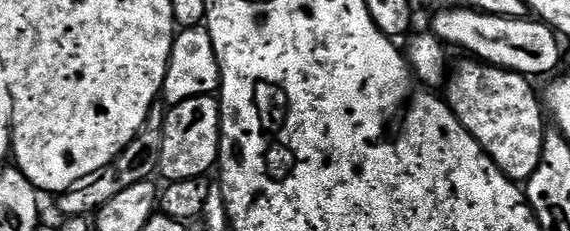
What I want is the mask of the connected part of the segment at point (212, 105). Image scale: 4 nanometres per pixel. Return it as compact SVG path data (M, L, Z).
M217 96L184 99L184 103L169 106L158 164L161 176L166 176L167 182L207 176L217 166L221 134L222 111Z

